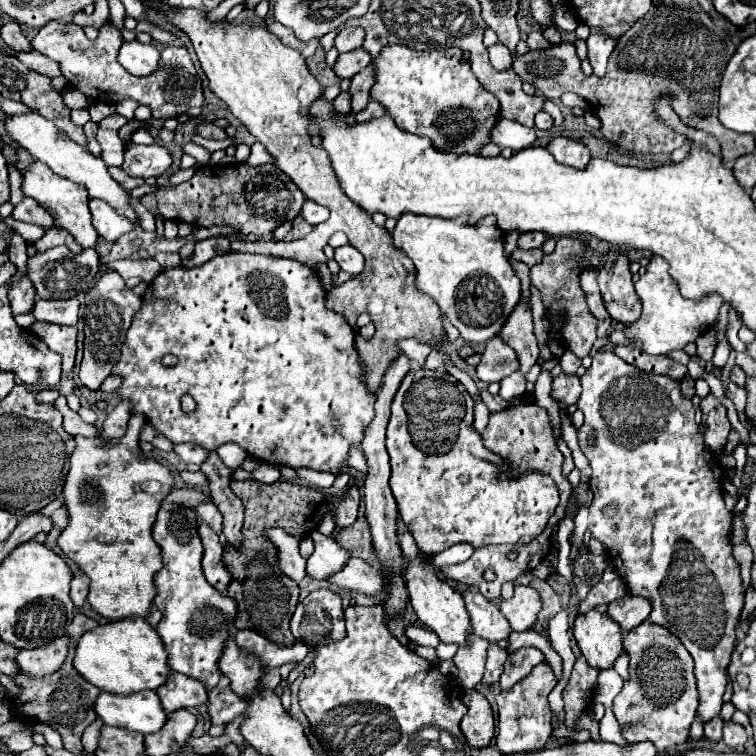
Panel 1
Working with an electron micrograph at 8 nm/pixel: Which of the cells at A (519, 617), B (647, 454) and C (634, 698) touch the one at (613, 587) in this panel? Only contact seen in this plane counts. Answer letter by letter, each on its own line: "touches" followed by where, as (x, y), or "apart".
A: apart
B: touches (623, 582)
C: apart

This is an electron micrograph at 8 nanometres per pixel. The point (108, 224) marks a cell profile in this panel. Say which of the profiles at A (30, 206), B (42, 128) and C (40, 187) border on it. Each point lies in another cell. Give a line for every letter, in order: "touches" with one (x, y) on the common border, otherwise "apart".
A: apart
B: touches (114, 210)
C: touches (91, 219)

